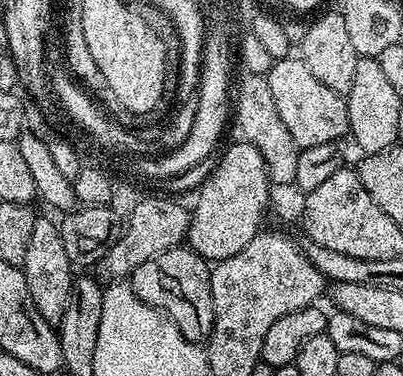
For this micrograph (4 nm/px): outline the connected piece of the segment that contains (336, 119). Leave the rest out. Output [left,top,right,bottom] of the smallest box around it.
[267,57,349,148]

